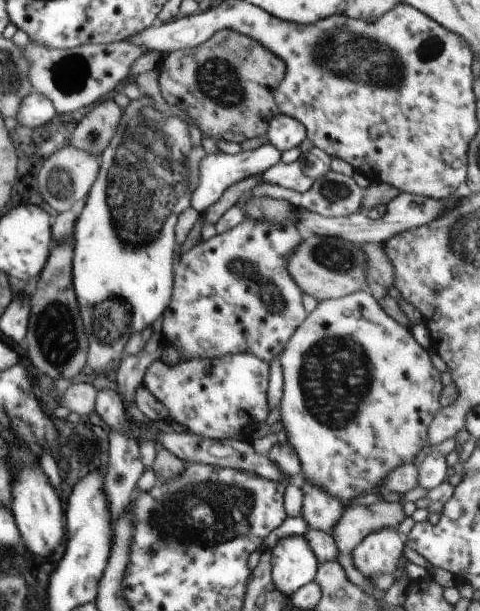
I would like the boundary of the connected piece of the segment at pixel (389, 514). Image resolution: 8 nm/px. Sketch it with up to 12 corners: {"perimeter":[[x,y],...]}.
{"perimeter":[[399,502],[345,506],[331,536],[338,564],[362,591],[376,590],[353,563],[371,532],[398,528]]}

